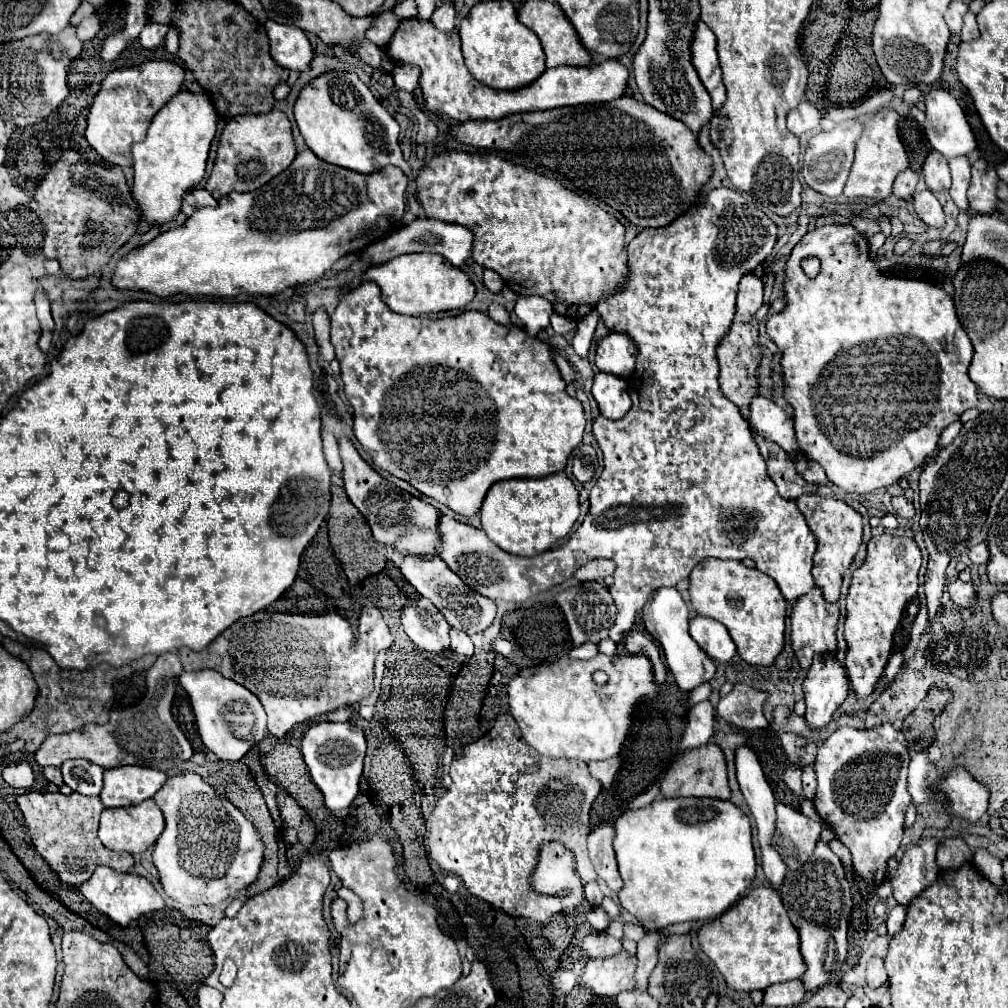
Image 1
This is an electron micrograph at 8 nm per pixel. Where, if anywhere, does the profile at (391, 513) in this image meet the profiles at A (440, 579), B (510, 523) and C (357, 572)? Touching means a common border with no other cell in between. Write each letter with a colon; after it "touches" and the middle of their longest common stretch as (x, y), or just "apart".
A: touches (421, 554)
B: apart
C: touches (363, 517)

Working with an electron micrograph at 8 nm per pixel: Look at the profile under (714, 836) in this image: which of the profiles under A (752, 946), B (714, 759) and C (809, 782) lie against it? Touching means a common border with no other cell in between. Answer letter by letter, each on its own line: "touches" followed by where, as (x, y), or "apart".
A: touches (725, 910)
B: touches (695, 796)
C: apart

